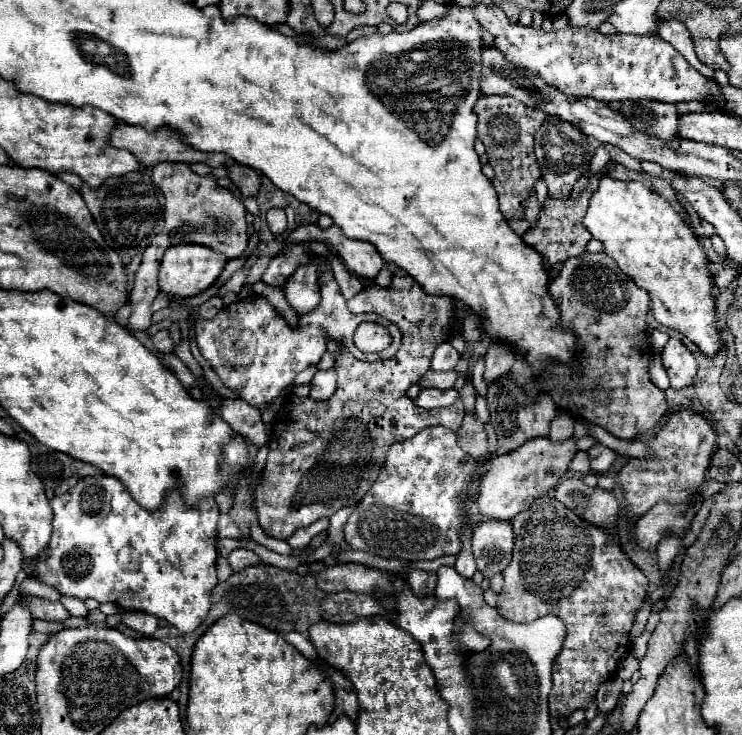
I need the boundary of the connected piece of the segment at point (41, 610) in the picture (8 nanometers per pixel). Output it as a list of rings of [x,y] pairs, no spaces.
[[[21,596],[23,602],[29,604],[31,614],[39,620],[47,620],[47,622],[65,622],[71,618],[71,614],[63,608],[61,602],[49,602],[37,596]]]

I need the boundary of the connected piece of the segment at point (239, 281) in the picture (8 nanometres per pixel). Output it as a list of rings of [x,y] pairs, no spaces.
[[[241,266],[221,288],[219,288],[219,292],[217,292],[217,296],[219,298],[223,298],[227,292],[237,292],[239,294],[239,290],[243,288],[243,284],[245,284],[245,278],[247,278],[247,272],[249,272],[249,268],[247,266]]]

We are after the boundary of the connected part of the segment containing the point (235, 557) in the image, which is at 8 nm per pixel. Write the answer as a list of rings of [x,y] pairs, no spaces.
[[[237,548],[237,550],[233,550],[233,552],[227,556],[227,560],[229,560],[231,570],[233,570],[233,572],[239,572],[239,570],[243,570],[243,568],[249,566],[249,564],[257,564],[257,562],[259,562],[259,556],[257,556],[255,552],[251,552],[251,550]]]

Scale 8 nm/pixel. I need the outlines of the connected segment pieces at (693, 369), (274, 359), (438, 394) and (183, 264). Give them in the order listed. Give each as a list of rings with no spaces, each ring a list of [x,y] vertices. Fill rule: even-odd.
[[[669,338],[667,346],[661,352],[663,366],[671,378],[673,388],[689,386],[697,374],[697,362],[691,350],[677,338]]]
[[[331,268],[323,270],[321,278],[321,302],[319,306],[299,318],[297,330],[291,330],[287,322],[275,312],[275,308],[265,300],[247,300],[247,302],[235,302],[231,306],[225,306],[213,320],[203,320],[199,318],[195,322],[195,334],[197,334],[197,344],[201,354],[207,358],[211,368],[217,372],[221,382],[235,390],[247,404],[261,408],[269,402],[273,402],[293,380],[295,376],[305,370],[311,364],[317,364],[325,352],[325,338],[331,336],[335,340],[343,340],[351,354],[355,358],[361,358],[365,362],[375,362],[375,360],[385,360],[397,354],[401,346],[401,332],[395,324],[385,320],[379,314],[353,314],[347,308],[347,302],[333,278]],[[363,320],[379,322],[383,324],[389,334],[391,334],[391,344],[389,350],[383,350],[383,354],[367,354],[361,352],[353,344],[353,334],[357,326]],[[311,322],[311,324],[307,324]]]
[[[423,388],[421,394],[417,396],[417,406],[421,408],[441,408],[441,406],[451,406],[459,400],[459,392],[455,388],[451,390],[437,390],[437,388]]]
[[[199,244],[171,246],[161,260],[159,288],[161,288],[161,292],[175,296],[175,298],[191,298],[191,296],[207,290],[209,286],[213,286],[213,282],[219,278],[223,266],[225,266],[225,258],[221,254],[215,254],[213,250],[207,250],[205,246],[199,246]]]

